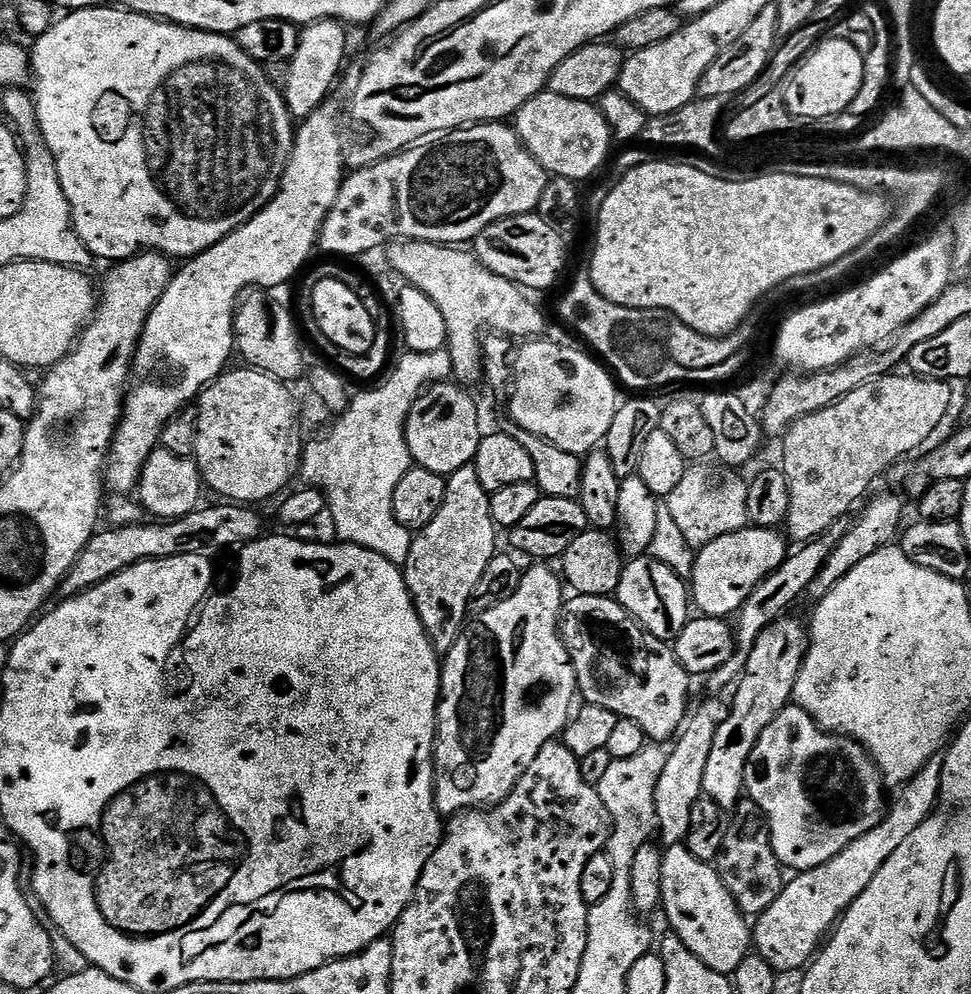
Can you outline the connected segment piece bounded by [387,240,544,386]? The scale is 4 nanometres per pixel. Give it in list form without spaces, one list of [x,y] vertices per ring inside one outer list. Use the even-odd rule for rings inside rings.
[[[396,240],[387,248],[388,264],[401,276],[401,281],[425,292],[445,318],[446,347],[452,359],[452,376],[461,385],[479,385],[482,380],[481,337],[476,336],[476,332],[509,338],[536,338],[543,333],[540,331],[544,328],[544,316],[524,297],[527,295],[506,278],[486,270],[486,266],[482,266],[471,251],[447,244],[431,244],[425,240]]]

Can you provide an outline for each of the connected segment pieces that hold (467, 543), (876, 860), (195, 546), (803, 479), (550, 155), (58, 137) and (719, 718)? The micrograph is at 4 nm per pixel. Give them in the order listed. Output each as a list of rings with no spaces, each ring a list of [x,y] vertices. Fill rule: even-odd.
[[[475,463],[452,473],[447,482],[442,510],[434,514],[430,526],[413,535],[410,554],[402,565],[418,618],[440,654],[446,654],[454,642],[458,642],[470,616],[468,603],[474,586],[478,586],[478,578],[482,578],[486,566],[490,566],[490,558],[498,554],[498,529],[490,514],[490,494],[482,482],[478,482]]]
[[[938,754],[930,758],[930,762],[926,762],[926,766],[922,766],[922,770],[918,770],[918,774],[914,774],[914,778],[899,789],[900,797],[891,801],[882,822],[874,826],[874,830],[862,834],[862,838],[854,838],[854,842],[850,842],[846,850],[834,854],[830,862],[814,866],[805,872],[796,872],[793,880],[791,877],[785,883],[782,894],[778,894],[778,898],[770,902],[770,906],[762,915],[755,917],[754,927],[751,929],[755,955],[762,957],[778,974],[796,971],[799,973],[817,955],[822,941],[835,929],[840,917],[860,897],[862,890],[866,890],[866,886],[874,882],[874,874],[878,874],[878,870],[886,866],[886,858],[890,858],[890,854],[894,854],[894,850],[898,850],[898,846],[902,846],[902,842],[906,842],[906,838],[910,838],[910,834],[914,834],[914,830],[918,830],[918,826],[922,826],[922,822],[926,822],[926,818],[936,809],[943,769],[943,755]]]
[[[235,502],[208,504],[186,514],[177,520],[167,522],[141,522],[125,528],[115,526],[105,527],[93,535],[92,541],[82,550],[82,554],[74,562],[69,572],[59,586],[61,597],[78,596],[81,592],[90,590],[110,578],[114,578],[122,570],[147,560],[174,558],[186,554],[208,556],[212,552],[220,552],[223,548],[239,549],[253,540],[265,535],[264,520],[252,506],[241,506]]]
[[[900,374],[880,376],[858,386],[834,406],[794,422],[784,433],[782,470],[790,482],[786,529],[796,542],[814,540],[834,522],[845,519],[884,471],[885,475],[903,456],[922,447],[947,418],[952,408],[951,383],[896,375]]]
[[[550,90],[540,92],[517,110],[514,127],[524,148],[552,176],[583,182],[604,164],[608,147],[613,147],[612,131],[599,107],[591,100],[575,100]]]
[[[119,6],[83,8],[61,16],[64,17],[61,20],[59,17],[52,27],[35,37],[33,44],[36,45],[30,48],[32,80],[36,84],[34,99],[40,129],[46,138],[46,146],[50,146],[50,154],[54,154],[66,202],[70,202],[72,224],[76,227],[80,241],[93,257],[100,259],[101,256],[104,260],[112,260],[108,262],[119,262],[129,260],[131,256],[145,250],[155,250],[169,258],[191,258],[222,242],[222,238],[254,218],[270,203],[280,189],[292,153],[294,121],[288,112],[283,91],[267,80],[259,60],[247,56],[231,35],[198,32],[183,28],[180,24],[170,24],[167,20],[157,20],[154,16],[130,12]]]
[[[720,698],[708,699],[712,700],[706,701],[697,712],[695,709],[687,717],[678,739],[671,745],[672,752],[670,748],[667,753],[668,761],[662,770],[662,778],[658,778],[656,822],[658,840],[660,836],[659,843],[664,846],[684,844],[687,841],[696,804],[704,796],[706,761],[710,759],[710,749],[714,746],[714,734],[718,734],[718,726],[722,726],[722,722],[726,722],[728,717],[729,705],[725,701],[723,704]]]

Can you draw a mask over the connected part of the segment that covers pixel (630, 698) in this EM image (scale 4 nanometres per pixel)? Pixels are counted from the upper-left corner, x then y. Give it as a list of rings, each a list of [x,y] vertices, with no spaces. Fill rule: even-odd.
[[[579,594],[565,599],[560,634],[576,671],[579,695],[587,703],[602,706],[621,720],[638,722],[652,742],[671,741],[681,731],[690,712],[688,671],[678,662],[675,647],[640,627],[619,600]]]

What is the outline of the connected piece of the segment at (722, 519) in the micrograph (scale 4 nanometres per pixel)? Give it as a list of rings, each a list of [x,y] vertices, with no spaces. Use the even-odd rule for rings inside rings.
[[[692,466],[689,467],[688,471],[684,473],[684,477],[682,478],[682,482],[678,482],[678,487],[674,489],[673,492],[666,498],[666,507],[670,510],[670,514],[674,518],[674,523],[682,529],[682,534],[686,537],[686,542],[692,547],[693,550],[699,550],[707,546],[710,542],[714,542],[714,538],[722,538],[722,534],[734,534],[738,530],[742,530],[743,528],[749,527],[748,515],[746,514],[746,494],[748,493],[748,485],[742,479],[739,480],[739,475],[736,474],[728,474],[732,476],[723,476],[720,472],[711,472],[708,469],[708,466]]]

